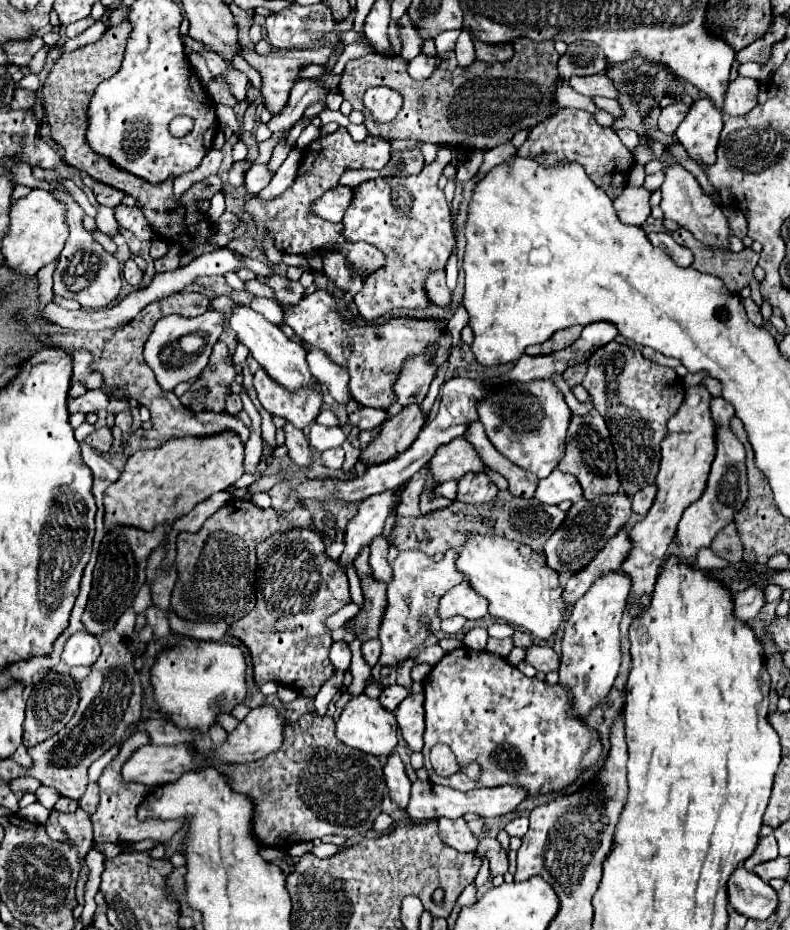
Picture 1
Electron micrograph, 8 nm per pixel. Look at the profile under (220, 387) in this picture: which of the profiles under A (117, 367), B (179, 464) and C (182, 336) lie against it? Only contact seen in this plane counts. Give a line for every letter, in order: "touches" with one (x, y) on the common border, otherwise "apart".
A: touches (196, 412)
B: apart
C: touches (209, 357)

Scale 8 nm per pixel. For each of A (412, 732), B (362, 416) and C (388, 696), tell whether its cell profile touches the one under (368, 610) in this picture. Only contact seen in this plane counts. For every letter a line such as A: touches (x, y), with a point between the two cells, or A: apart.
A: apart
B: apart
C: apart

